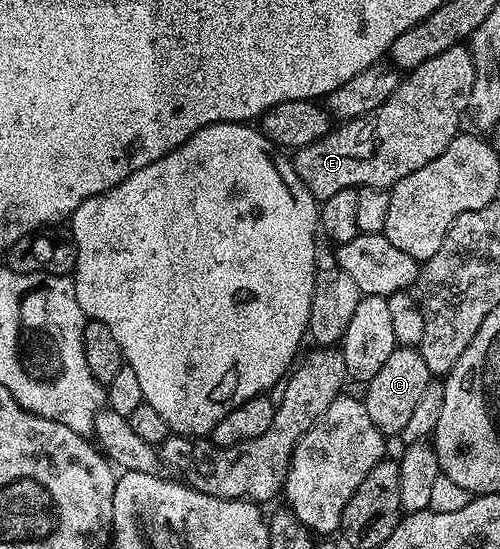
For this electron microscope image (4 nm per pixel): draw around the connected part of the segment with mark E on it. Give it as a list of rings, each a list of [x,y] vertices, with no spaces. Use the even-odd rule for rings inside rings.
[[[461,45],[446,49],[446,53],[438,53],[438,57],[430,57],[430,61],[422,61],[422,65],[418,65],[413,71],[407,72],[406,78],[400,82],[398,89],[394,89],[394,93],[385,101],[378,109],[374,109],[369,115],[364,115],[361,119],[349,119],[341,122],[337,129],[329,130],[327,135],[323,135],[318,141],[314,141],[310,145],[299,148],[291,156],[292,165],[295,167],[298,177],[306,185],[306,189],[310,189],[310,193],[318,201],[323,201],[334,197],[334,193],[338,193],[342,189],[362,188],[362,187],[382,187],[391,189],[398,181],[402,181],[402,177],[410,177],[410,173],[422,169],[422,165],[430,165],[430,161],[434,161],[434,157],[438,157],[442,153],[442,149],[446,149],[446,145],[450,145],[450,141],[454,141],[454,137],[461,134],[460,118],[465,118],[466,112],[469,110],[468,102],[470,101],[470,89],[474,85],[474,61],[472,60],[472,52],[467,46]]]

